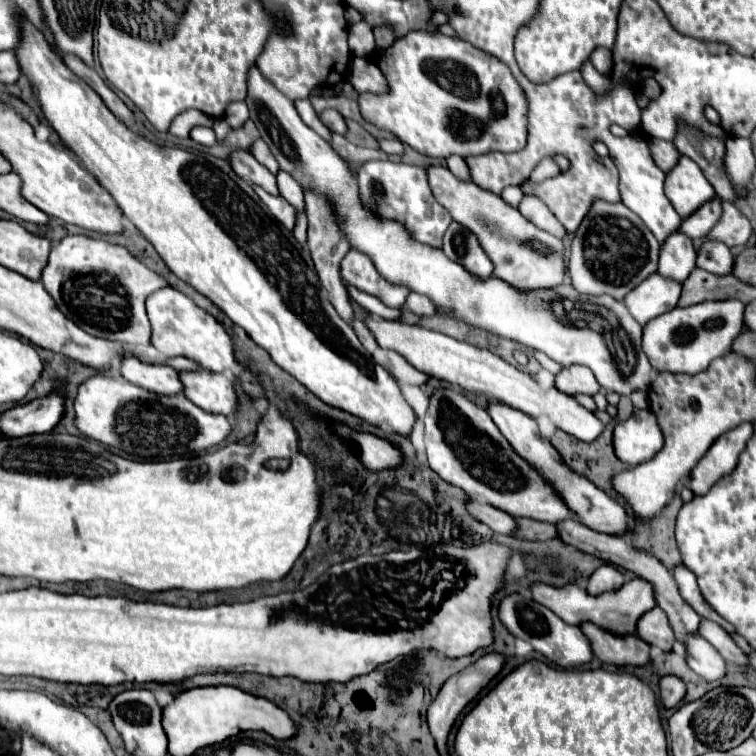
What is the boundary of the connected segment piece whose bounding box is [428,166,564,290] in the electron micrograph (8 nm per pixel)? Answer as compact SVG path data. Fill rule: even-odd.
M432 166L428 168L428 182L432 188L434 198L450 212L450 216L464 224L468 230L472 230L484 252L494 260L494 272L492 276L498 276L506 280L508 284L514 284L520 290L526 288L552 288L552 284L560 284L564 278L564 262L562 262L562 240L556 240L554 236L542 232L540 228L532 226L518 208L506 204L498 194L488 192L474 182L458 180L448 168L444 166ZM532 240L538 240L548 248L548 252L538 252L530 246Z

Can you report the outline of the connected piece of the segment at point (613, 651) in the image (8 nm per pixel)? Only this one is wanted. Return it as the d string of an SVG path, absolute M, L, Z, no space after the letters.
M592 622L580 624L580 630L590 640L594 656L598 656L602 662L616 666L644 666L650 660L650 646L636 634L618 636L608 630L602 630Z

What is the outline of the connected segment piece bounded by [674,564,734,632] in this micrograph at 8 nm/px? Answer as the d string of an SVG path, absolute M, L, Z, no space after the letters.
M678 564L674 568L674 579L676 580L681 596L702 618L708 618L708 620L718 622L726 632L734 632L732 624L726 622L722 616L718 616L718 612L714 612L714 608L710 608L710 604L706 604L700 588L696 584L694 572L690 572L688 568L684 568L684 564Z

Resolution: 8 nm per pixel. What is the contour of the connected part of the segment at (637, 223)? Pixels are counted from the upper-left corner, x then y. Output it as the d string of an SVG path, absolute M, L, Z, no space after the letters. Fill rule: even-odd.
M596 198L584 216L582 224L574 232L570 244L568 272L574 288L582 294L610 294L616 300L636 288L646 276L658 270L660 242L646 228L638 214L626 208L622 202L606 202Z

